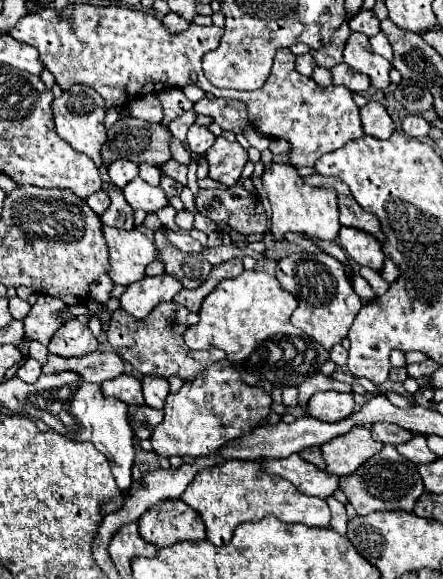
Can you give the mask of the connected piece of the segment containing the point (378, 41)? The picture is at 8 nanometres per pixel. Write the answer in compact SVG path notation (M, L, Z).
M383 31L377 33L375 37L371 37L369 41L371 41L371 49L373 49L375 53L379 53L379 55L385 57L387 61L391 61L391 57L393 57L393 47L391 47L391 43L387 41L387 37L383 35Z

